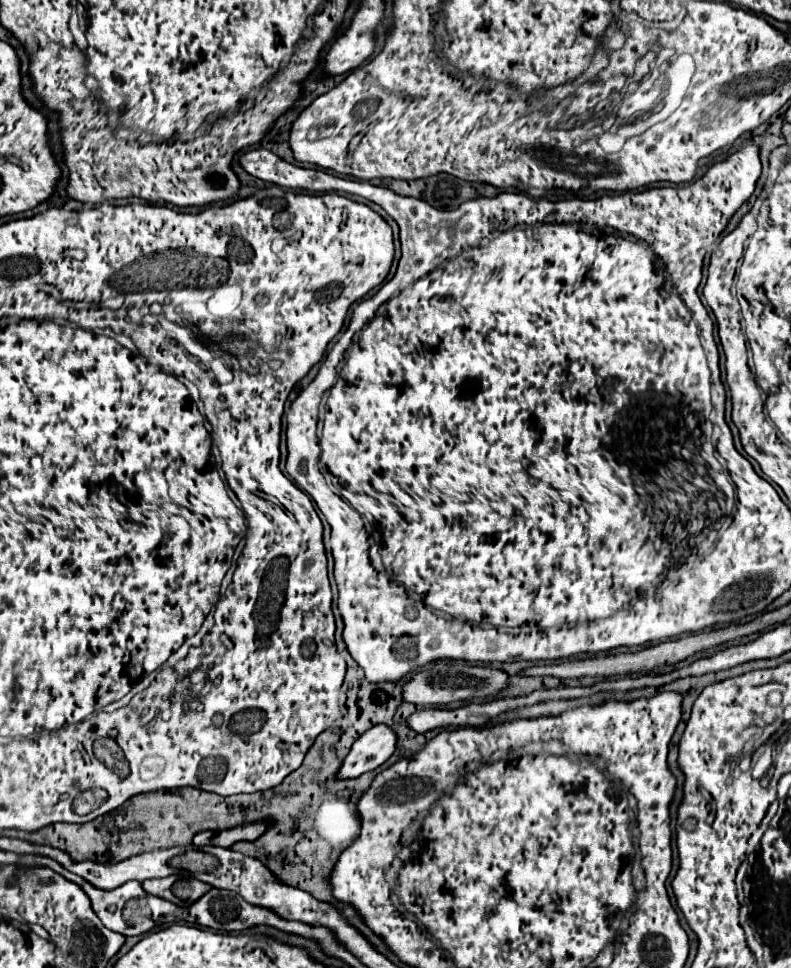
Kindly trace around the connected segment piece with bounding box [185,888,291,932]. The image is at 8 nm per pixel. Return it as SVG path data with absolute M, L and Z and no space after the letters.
M217 888L209 890L191 908L185 908L185 922L207 926L207 928L213 928L219 932L243 932L243 930L249 930L259 924L265 924L265 926L271 926L271 928L277 928L283 932L289 932L289 928L291 928L291 922L285 922L283 918L279 920L275 912L271 914L269 910L261 910L259 906L251 906L239 894L229 892L229 890L217 890Z

